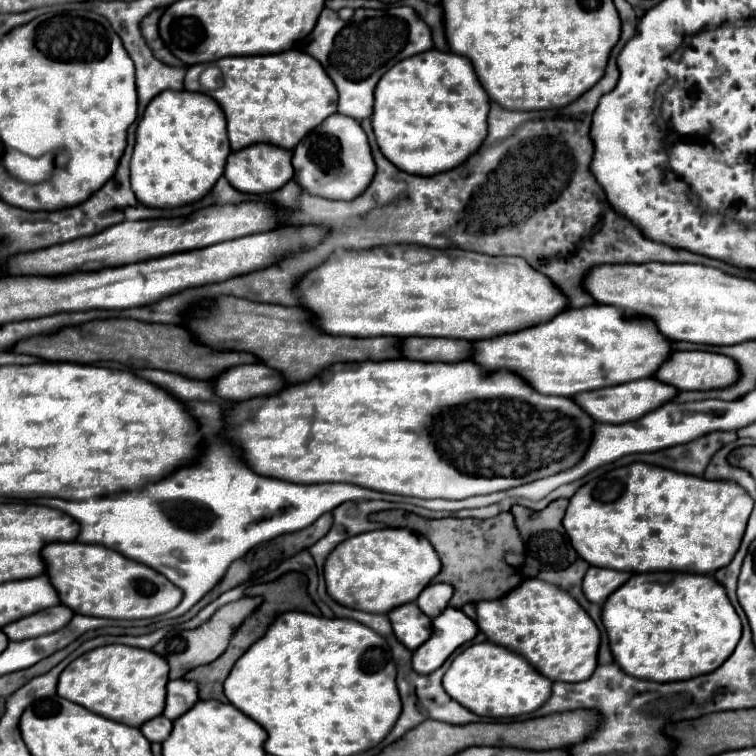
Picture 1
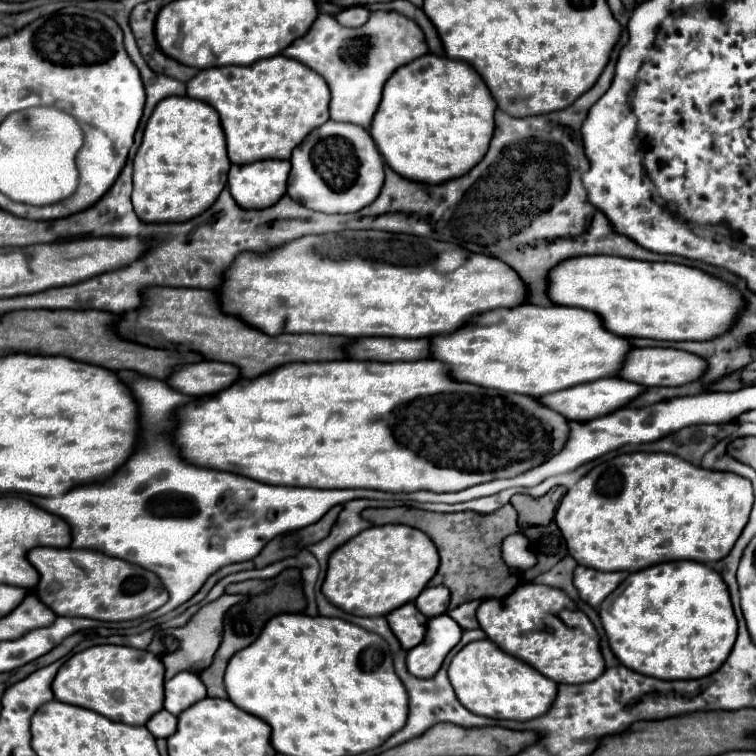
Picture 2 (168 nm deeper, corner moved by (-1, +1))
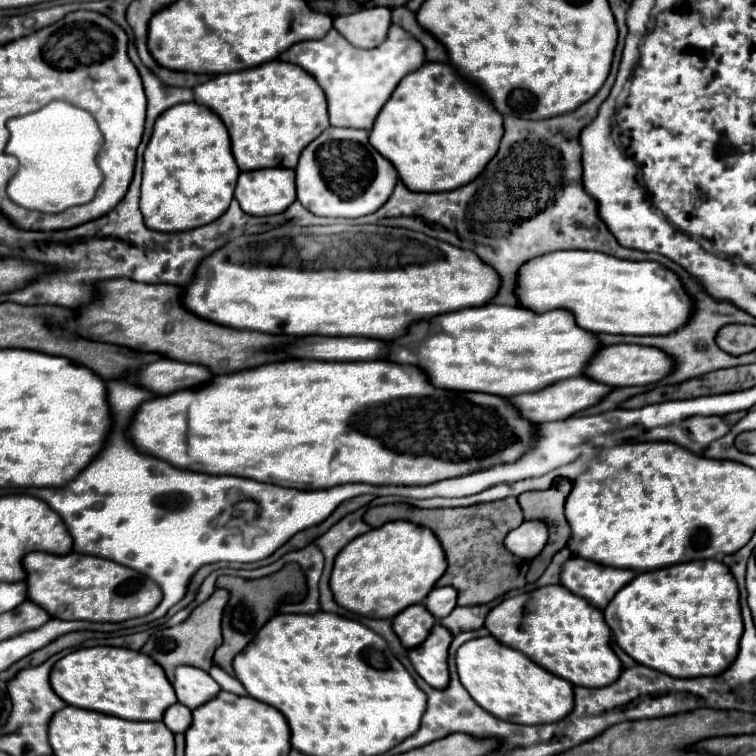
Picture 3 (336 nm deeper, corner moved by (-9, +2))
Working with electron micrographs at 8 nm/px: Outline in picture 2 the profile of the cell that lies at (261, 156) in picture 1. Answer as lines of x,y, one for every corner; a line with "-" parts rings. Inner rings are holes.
262,159
246,165
230,165
228,187
238,205
262,209
274,205
286,193
290,161

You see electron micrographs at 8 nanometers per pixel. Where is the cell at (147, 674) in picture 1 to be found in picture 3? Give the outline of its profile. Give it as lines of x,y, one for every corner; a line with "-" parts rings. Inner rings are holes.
96,646
74,650
52,666
50,686
70,706
112,714
124,720
162,720
166,708
176,702
174,688
160,664
128,648

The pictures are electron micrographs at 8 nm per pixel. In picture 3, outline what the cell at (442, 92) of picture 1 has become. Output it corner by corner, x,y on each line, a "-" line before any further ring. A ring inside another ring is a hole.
424,64
404,76
388,102
382,106
370,130
370,144
392,162
400,180
412,192
448,192
472,182
498,152
502,140
502,114
480,96
474,84
458,76
450,64

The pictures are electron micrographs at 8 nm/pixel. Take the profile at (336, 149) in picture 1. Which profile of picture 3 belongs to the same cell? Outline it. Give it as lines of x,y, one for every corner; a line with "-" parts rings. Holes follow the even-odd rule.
326,128
302,150
296,166
298,202
316,216
360,218
372,214
388,200
396,182
394,166
370,146
366,130

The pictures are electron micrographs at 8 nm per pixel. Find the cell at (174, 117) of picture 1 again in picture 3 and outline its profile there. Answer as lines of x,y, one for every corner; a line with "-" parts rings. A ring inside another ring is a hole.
176,104
156,120
154,134
144,150
140,210
146,228
184,232
214,222
228,210
238,174
222,120
200,104

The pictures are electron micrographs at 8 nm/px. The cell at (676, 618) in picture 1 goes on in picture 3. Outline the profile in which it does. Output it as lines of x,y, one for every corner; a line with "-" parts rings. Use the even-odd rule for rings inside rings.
716,560
674,564
638,574
604,610
616,644
638,664
674,678
722,674
738,656
742,616
736,580

